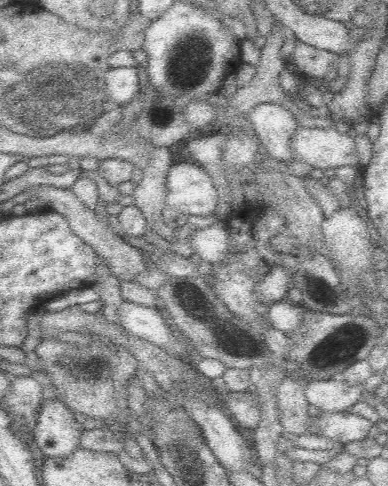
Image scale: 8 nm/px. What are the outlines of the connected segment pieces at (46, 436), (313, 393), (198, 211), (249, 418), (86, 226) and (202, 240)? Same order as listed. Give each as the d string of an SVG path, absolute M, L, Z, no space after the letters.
M57 398L41 404L33 439L45 459L66 458L79 448L84 429L76 421L74 413Z
M312 381L305 387L305 397L309 404L319 408L322 413L341 413L353 408L365 388L364 383Z
M180 162L170 167L166 180L166 208L170 214L208 217L218 213L218 190L212 177L196 163Z
M230 391L222 395L222 398L225 402L224 409L230 410L230 416L236 420L236 424L250 428L248 432L258 426L259 405L255 392Z
M32 186L25 189L24 192L29 193L32 199L40 200L44 206L48 206L50 210L54 210L53 212L66 219L72 233L80 237L88 246L91 246L97 256L108 266L109 273L120 281L135 280L136 276L147 271L146 257L148 257L148 254L142 249L125 242L118 233L117 226L120 224L118 216L120 216L124 206L116 202L116 215L99 216L93 210L86 208L71 189L54 186Z
M222 219L208 228L198 232L191 238L193 252L196 256L202 258L204 262L219 263L230 250L230 227L228 222Z

